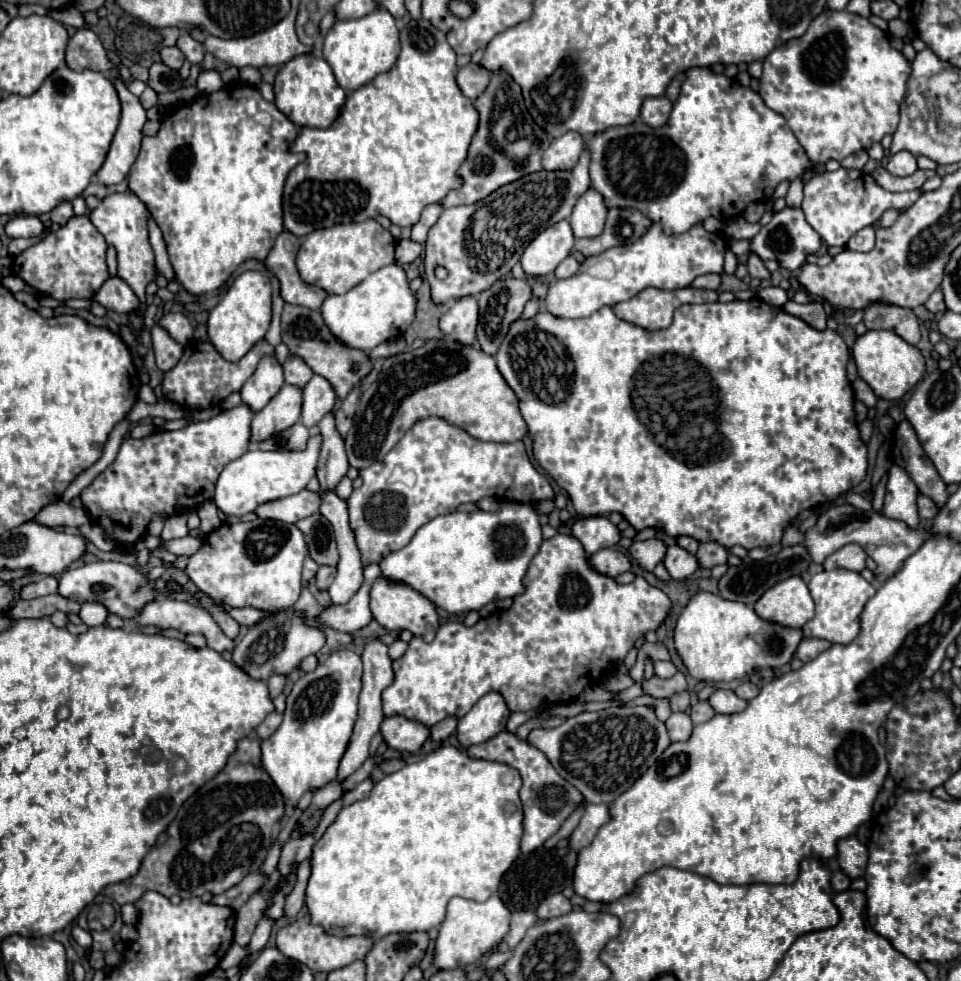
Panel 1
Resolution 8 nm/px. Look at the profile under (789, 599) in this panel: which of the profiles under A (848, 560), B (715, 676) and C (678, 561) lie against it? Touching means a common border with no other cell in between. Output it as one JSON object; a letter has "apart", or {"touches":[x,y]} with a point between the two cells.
{"A":"apart","B":{"touches":[773,620]},"C":"apart"}

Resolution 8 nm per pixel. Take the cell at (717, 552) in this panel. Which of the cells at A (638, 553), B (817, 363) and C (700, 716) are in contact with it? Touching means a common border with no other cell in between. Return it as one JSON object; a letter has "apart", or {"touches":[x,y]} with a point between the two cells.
{"A":"apart","B":{"touches":[716,542]},"C":"apart"}

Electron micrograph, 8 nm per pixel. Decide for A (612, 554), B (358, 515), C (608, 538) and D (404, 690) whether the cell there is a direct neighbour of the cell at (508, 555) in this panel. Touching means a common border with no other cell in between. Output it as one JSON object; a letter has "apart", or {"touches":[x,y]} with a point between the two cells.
{"A":"apart","B":{"touches":[414,535]},"C":"apart","D":{"touches":[527,570]}}

